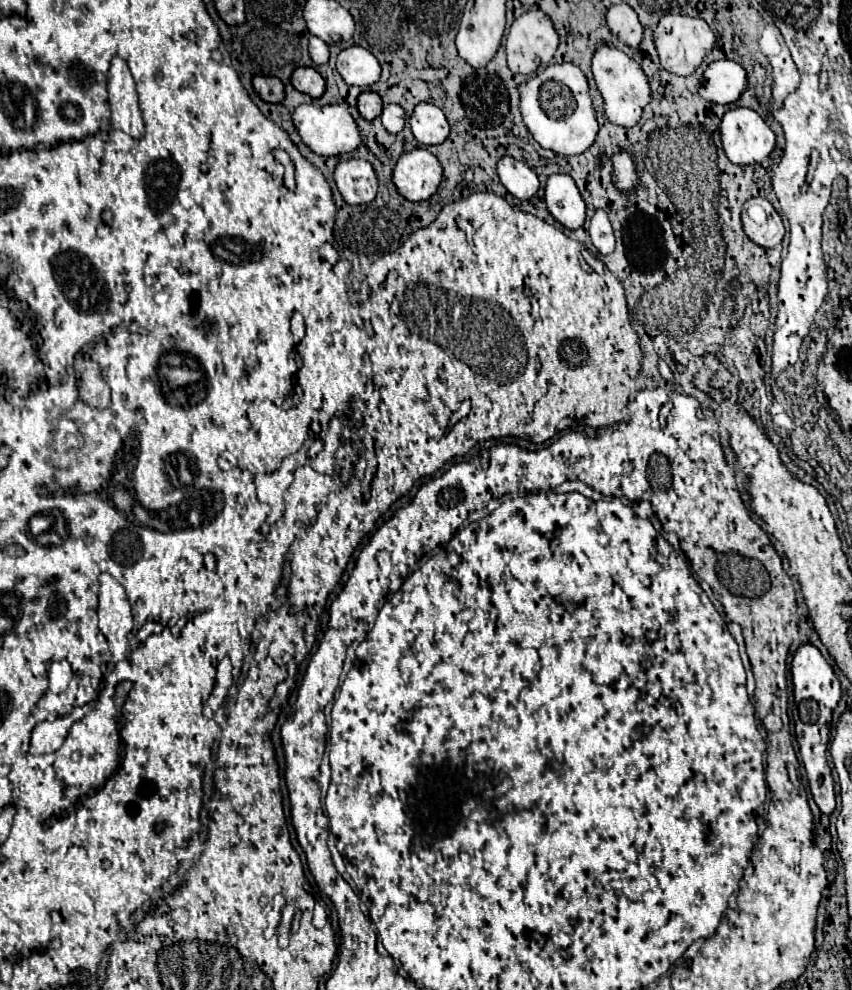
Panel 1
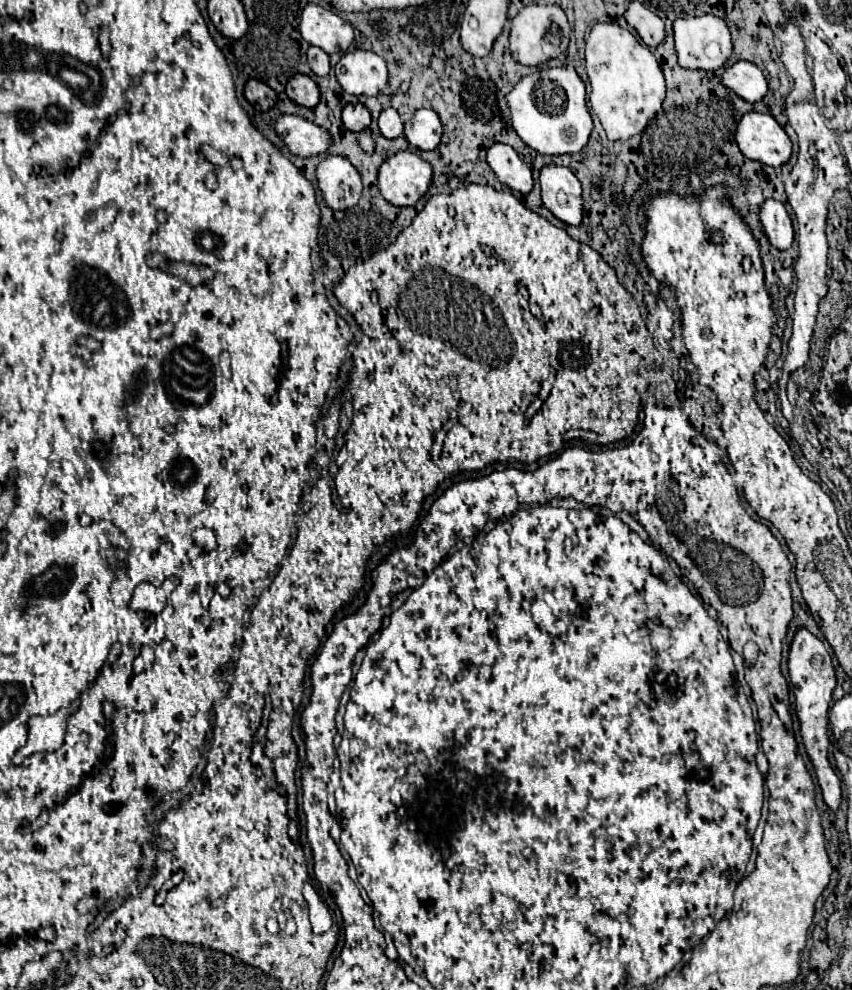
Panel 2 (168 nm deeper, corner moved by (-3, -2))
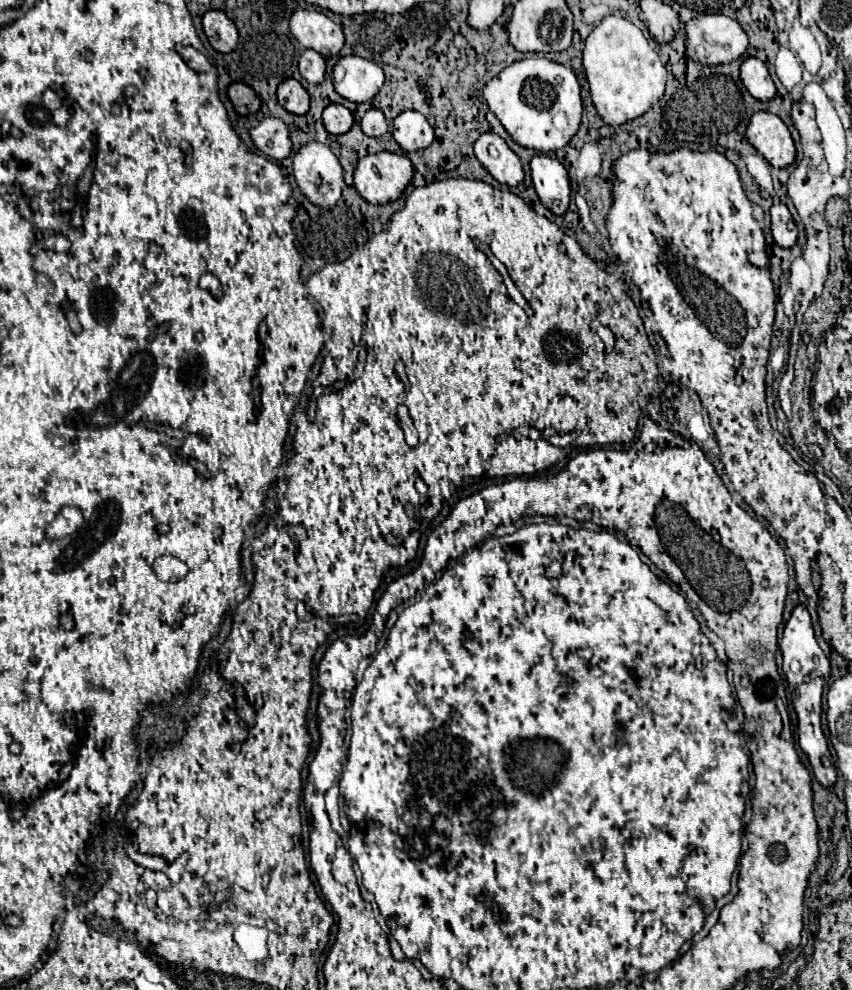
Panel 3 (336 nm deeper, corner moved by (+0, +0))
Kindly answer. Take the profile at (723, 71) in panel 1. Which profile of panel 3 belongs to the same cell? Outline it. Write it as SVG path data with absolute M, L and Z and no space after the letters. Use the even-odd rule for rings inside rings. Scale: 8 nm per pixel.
M746 58L740 66L740 80L750 96L756 100L770 100L776 96L776 86L768 74L768 68L758 58Z

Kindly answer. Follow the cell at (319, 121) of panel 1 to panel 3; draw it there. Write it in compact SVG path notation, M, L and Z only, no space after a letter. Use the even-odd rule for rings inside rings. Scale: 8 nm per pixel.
M264 118L260 120L252 130L252 140L254 144L274 160L284 160L292 152L292 138L290 138L290 128L284 120L280 118Z

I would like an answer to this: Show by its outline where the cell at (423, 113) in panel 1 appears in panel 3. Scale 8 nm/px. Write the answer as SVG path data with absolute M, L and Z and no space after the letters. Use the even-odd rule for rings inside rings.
M406 110L394 118L392 136L402 146L402 150L416 152L416 150L424 150L432 144L434 128L426 120L426 116L422 116L420 112Z

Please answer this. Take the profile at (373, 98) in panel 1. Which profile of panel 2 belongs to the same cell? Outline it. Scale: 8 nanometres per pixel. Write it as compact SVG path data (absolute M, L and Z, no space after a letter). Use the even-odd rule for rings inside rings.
M347 104L345 108L343 108L343 112L341 112L341 122L343 122L343 126L347 128L347 130L351 130L351 132L361 132L361 130L365 130L367 126L369 126L369 122L371 122L371 114L369 114L369 110L363 106L363 104Z

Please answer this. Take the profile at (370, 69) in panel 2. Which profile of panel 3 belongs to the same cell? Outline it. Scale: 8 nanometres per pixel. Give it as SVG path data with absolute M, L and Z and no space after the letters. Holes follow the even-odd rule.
M350 54L338 60L332 80L334 90L342 98L360 104L372 100L380 92L384 84L384 70L372 60Z

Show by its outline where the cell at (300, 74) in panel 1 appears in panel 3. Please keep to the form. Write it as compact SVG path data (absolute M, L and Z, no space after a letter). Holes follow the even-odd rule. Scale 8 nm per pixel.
M288 78L278 86L278 102L292 114L306 114L310 108L310 96L306 88L294 78Z

